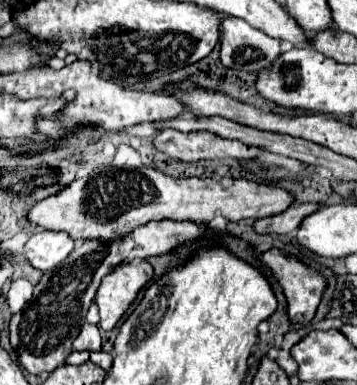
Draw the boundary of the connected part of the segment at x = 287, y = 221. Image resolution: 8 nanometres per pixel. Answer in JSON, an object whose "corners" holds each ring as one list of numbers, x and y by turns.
{"corners":[[298,204,298,206,292,206,282,214,258,220,254,224,254,230,258,234,288,234,288,232,294,232,300,226,300,222,306,216,310,216,312,212,316,212,320,206,322,204]]}

